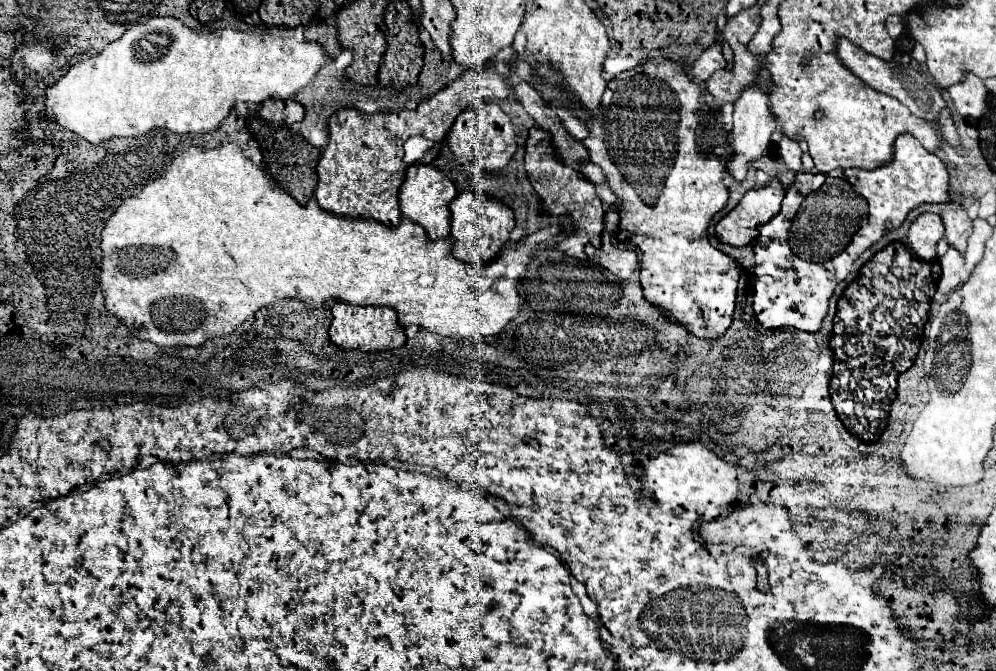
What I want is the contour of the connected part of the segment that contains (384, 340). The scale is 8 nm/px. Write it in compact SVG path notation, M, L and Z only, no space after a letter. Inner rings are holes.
M334 304L332 306L332 324L328 330L330 342L342 350L360 350L360 352L380 352L394 350L406 342L404 328L396 320L396 312L392 308L376 308L376 306L352 306L352 304Z

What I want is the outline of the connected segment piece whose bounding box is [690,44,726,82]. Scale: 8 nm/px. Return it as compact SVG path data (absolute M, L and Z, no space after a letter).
M712 44L708 50L702 52L702 56L692 64L690 68L690 74L700 80L700 82L706 82L716 70L724 68L726 66L726 60L722 56L722 50L720 50L720 44Z

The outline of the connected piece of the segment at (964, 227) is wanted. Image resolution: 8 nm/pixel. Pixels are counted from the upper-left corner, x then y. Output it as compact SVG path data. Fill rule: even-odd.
M960 206L954 212L942 212L942 222L944 222L944 238L946 242L956 248L960 254L966 252L966 240L972 234L972 222L966 216L966 210Z

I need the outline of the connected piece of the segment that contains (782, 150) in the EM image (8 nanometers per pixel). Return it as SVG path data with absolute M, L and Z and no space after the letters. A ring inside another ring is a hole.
M782 138L778 144L778 153L790 170L794 170L794 172L802 170L802 162L800 162L802 150L800 150L800 146L796 142Z

